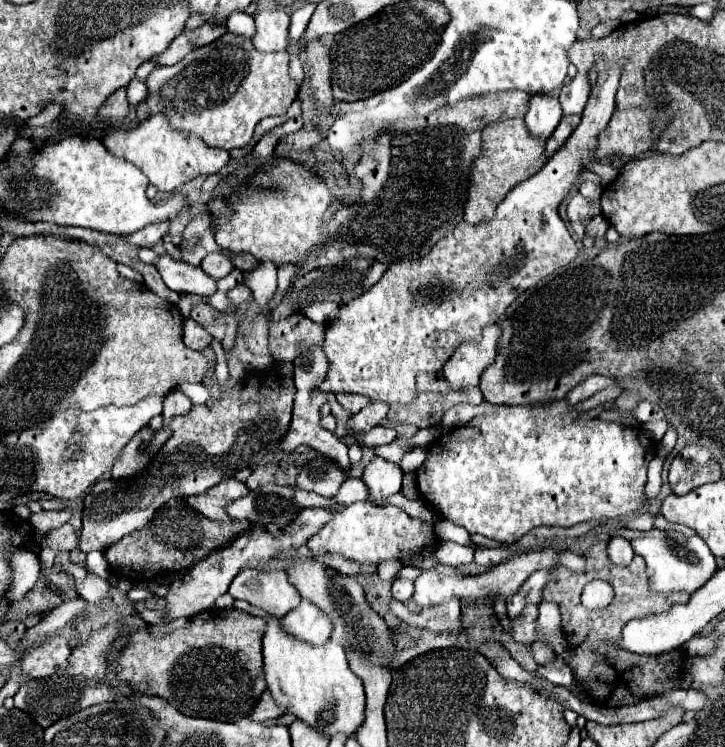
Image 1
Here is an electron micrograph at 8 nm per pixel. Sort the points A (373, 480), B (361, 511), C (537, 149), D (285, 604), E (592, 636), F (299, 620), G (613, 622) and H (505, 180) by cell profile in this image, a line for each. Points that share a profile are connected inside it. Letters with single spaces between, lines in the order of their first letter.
A
B
C H
D
E G
F

